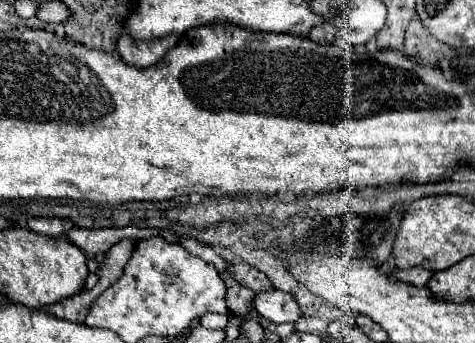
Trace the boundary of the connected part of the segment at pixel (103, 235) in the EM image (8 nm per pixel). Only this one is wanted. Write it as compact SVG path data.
M128 225L128 227L104 227L104 229L82 229L82 227L72 227L72 231L68 231L68 239L78 245L88 257L94 257L98 253L108 253L112 245L116 245L122 239L132 239L132 241L140 241L140 239L148 239L158 235L160 229L142 229L136 225Z

